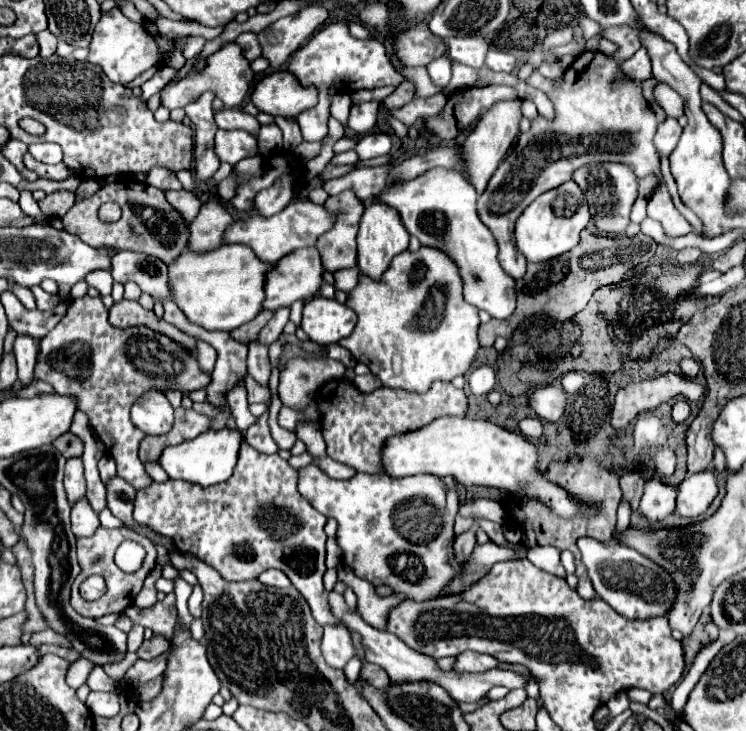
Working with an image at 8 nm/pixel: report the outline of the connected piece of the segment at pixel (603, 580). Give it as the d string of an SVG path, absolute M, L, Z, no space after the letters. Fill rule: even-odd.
M588 536L580 538L576 544L582 552L582 564L586 566L596 594L618 614L626 618L650 618L668 612L674 598L674 586L664 568L622 544L600 544L600 540Z

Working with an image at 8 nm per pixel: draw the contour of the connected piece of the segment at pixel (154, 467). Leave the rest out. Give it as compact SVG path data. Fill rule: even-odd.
M148 462L148 464L145 464L144 466L146 472L154 481L164 482L169 479L166 472L158 464L154 464L153 462Z

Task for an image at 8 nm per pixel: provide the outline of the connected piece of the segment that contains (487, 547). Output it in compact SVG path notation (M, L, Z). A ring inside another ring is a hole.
M492 540L482 544L482 546L476 546L472 556L468 558L466 566L464 566L464 572L460 578L456 578L452 582L452 586L444 592L444 594L456 594L468 586L472 586L474 582L478 582L486 572L488 568L492 568L496 562L508 562L508 560L514 560L518 558L518 554L510 548L502 548L498 544L494 544Z

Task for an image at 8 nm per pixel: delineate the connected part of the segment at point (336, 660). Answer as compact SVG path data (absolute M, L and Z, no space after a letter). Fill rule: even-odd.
M324 626L322 654L332 668L344 668L346 662L356 654L352 636L344 626Z

